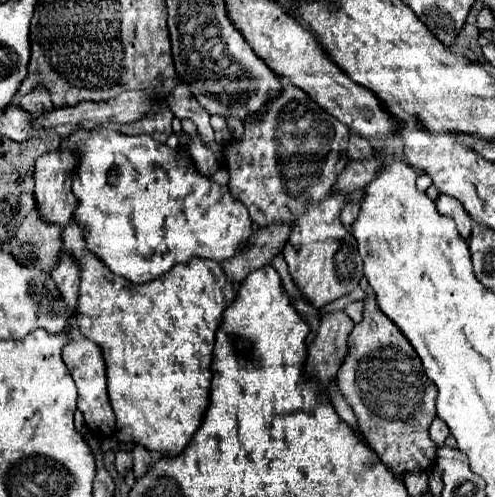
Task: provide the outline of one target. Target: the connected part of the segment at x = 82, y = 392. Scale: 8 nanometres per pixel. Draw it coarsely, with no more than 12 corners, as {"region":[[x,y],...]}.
{"region":[[89,339],[63,349],[79,389],[77,409],[101,437],[115,431],[101,347]]}

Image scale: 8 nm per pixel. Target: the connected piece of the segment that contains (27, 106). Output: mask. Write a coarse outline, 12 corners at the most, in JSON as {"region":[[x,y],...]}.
{"region":[[45,87],[29,91],[19,107],[35,115],[53,109]]}

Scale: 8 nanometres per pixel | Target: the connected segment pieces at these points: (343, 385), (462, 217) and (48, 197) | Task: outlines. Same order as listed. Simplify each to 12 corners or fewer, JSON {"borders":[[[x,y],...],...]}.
{"borders":[[[367,289],[337,373],[397,475],[431,469],[437,387]],[[439,195],[437,211],[457,223],[461,237],[469,239],[471,217],[451,195]],[[51,151],[35,165],[41,221],[65,227],[77,197],[71,173],[77,159]]]}

